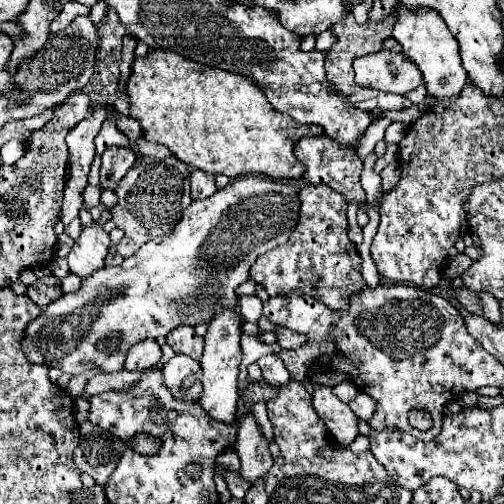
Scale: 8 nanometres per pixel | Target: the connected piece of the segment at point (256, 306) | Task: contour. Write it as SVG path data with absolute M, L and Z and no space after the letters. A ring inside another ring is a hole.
M255 294L239 298L239 314L245 322L257 322L261 318L261 306L263 304Z

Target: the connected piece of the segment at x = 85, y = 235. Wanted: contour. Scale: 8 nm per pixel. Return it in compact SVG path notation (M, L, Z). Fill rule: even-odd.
M93 222L91 226L85 226L67 256L69 270L79 278L91 276L95 270L105 266L103 260L109 253L109 246L111 238L101 224Z

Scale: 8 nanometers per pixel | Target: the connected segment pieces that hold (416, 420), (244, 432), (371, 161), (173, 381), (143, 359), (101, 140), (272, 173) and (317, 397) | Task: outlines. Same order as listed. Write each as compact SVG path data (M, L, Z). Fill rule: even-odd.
M413 408L409 410L409 424L417 430L429 430L433 426L431 414L425 408Z
M245 414L239 418L235 452L241 460L241 476L249 482L255 482L273 466L269 442L263 436L253 414Z
M371 152L369 156L363 158L363 172L361 172L361 186L367 192L367 202L375 204L377 196L379 196L379 186L381 186L381 178L379 174L373 172L373 166L377 162L375 152Z
M177 354L163 368L163 382L177 400L195 402L201 394L201 364Z
M143 340L135 344L125 360L125 370L147 370L153 368L161 358L161 348L155 340Z
M115 114L107 116L107 120L103 122L99 134L95 136L97 154L103 154L103 148L109 148L109 146L123 146L123 148L129 146L127 136L123 132L119 132L117 126L115 126Z
M153 50L145 58L133 62L133 74L127 80L127 94L131 100L131 118L139 120L145 132L145 140L163 144L175 158L191 168L209 172L213 176L225 174L227 178L259 174L275 180L297 180L303 176L305 166L297 160L293 148L303 136L321 136L321 126L299 124L291 116L277 112L263 90L255 86L247 76L233 74L221 68L197 64L175 52Z
M319 386L313 392L313 406L327 430L335 436L341 446L349 446L359 436L359 420L347 404L343 404L331 388Z

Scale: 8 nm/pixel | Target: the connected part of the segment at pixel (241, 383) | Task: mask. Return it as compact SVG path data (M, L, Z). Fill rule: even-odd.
M241 332L241 352L243 352L243 360L241 360L239 366L238 376L238 394L241 397L244 393L246 386L246 377L248 375L247 366L257 362L259 356L265 356L265 354L271 354L271 352L279 352L281 348L277 346L277 343L271 344L271 346L265 346L259 342L257 336L251 336L251 334L245 334Z

